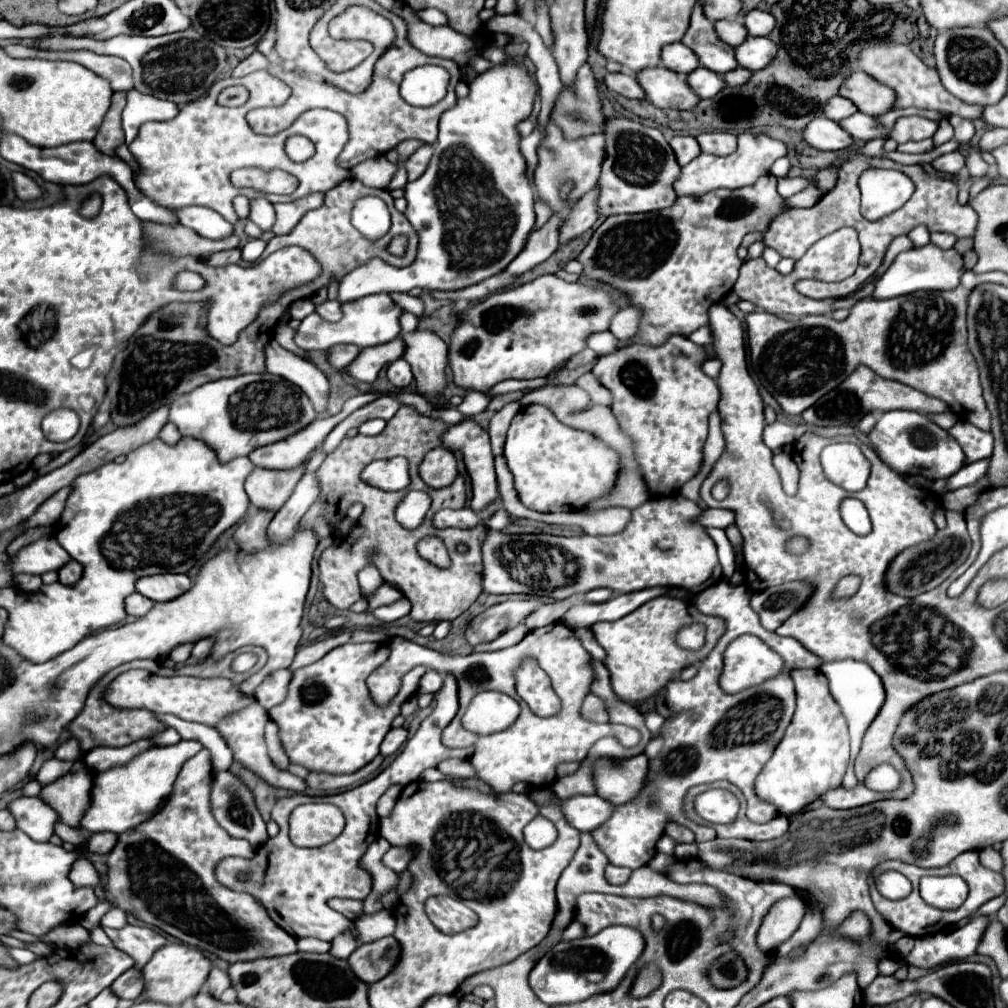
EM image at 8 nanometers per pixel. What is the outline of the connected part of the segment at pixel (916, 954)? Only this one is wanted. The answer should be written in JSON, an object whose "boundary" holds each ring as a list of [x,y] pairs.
{"boundary":[[[976,917],[966,927],[954,929],[952,933],[918,937],[914,949],[906,957],[906,963],[920,969],[934,969],[938,965],[974,955],[988,921],[990,917]]]}

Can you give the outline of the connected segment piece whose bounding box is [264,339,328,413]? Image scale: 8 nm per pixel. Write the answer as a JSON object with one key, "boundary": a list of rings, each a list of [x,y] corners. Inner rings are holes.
{"boundary":[[[274,339],[266,343],[266,371],[288,379],[290,383],[298,385],[308,399],[312,401],[318,413],[326,411],[326,397],[328,397],[328,381],[320,369],[316,369],[310,361],[300,359],[300,355],[292,355],[284,351]]]}

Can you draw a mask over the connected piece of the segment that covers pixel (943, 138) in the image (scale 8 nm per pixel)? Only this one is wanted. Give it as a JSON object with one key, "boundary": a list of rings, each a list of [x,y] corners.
{"boundary":[[[944,115],[944,117],[942,117],[942,121],[940,121],[940,127],[938,127],[936,135],[934,135],[934,147],[938,147],[938,145],[942,145],[942,143],[950,141],[952,137],[954,137],[954,131],[952,131],[952,125],[948,123],[948,117]]]}

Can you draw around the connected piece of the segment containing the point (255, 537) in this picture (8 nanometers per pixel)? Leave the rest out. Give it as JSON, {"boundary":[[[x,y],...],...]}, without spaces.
{"boundary":[[[256,509],[256,513],[250,519],[244,519],[242,523],[238,523],[238,527],[234,531],[236,543],[246,551],[264,549],[266,547],[266,539],[264,539],[266,527],[274,515],[276,513],[272,513],[272,511],[258,511]]]}

